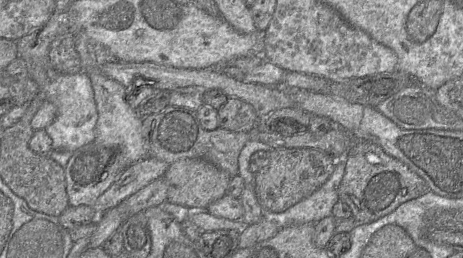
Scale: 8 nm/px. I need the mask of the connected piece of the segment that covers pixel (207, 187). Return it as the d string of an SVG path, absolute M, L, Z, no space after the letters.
M186 158L170 164L163 178L168 187L167 201L185 206L191 211L206 210L211 203L226 195L231 180L227 173L200 158Z

